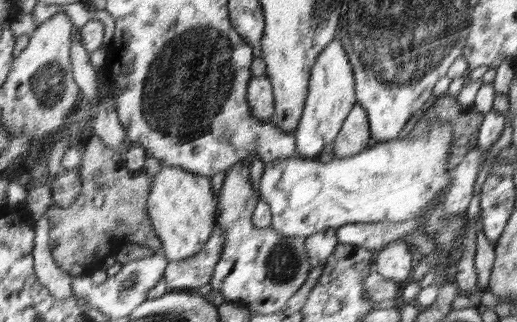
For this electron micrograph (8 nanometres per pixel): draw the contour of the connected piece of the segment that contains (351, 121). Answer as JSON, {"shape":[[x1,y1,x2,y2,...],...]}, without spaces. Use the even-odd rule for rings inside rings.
{"shape":[[357,104,353,111,349,112,345,120,343,130,336,136,333,143,333,152,337,159,347,158,361,151,367,150,371,135,371,124,368,114]]}

